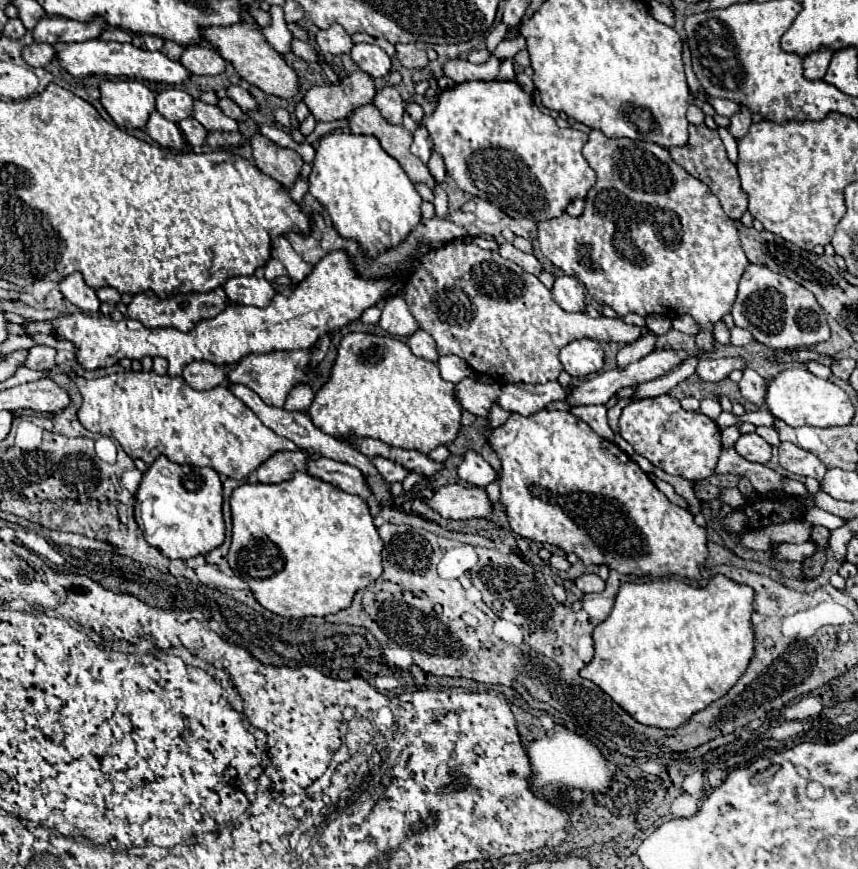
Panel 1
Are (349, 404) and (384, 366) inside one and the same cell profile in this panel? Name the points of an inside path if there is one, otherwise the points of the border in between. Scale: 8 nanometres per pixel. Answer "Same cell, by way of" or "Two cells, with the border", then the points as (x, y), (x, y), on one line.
Same cell, by way of (367, 386)

